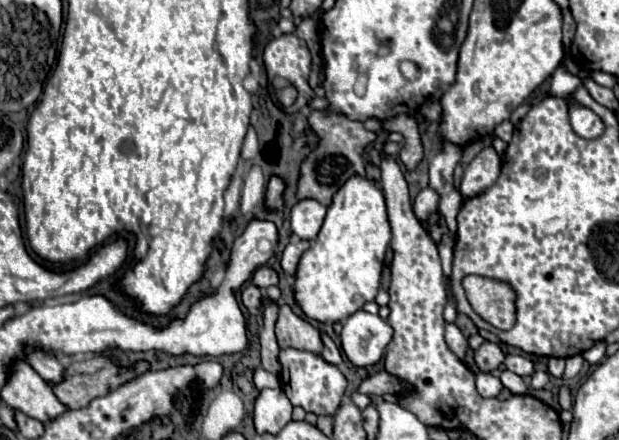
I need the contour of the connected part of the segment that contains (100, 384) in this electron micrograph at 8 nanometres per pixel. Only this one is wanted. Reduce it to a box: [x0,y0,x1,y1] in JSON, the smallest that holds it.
[51,355,151,409]

